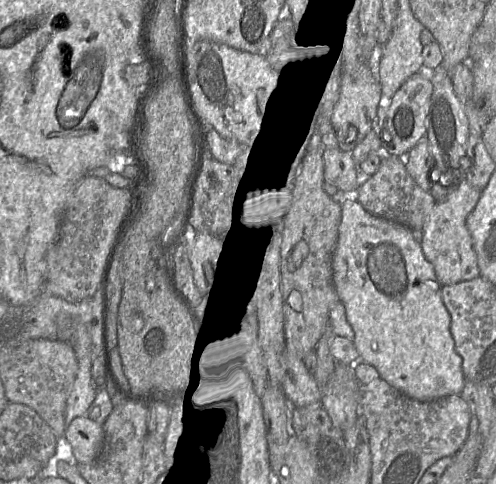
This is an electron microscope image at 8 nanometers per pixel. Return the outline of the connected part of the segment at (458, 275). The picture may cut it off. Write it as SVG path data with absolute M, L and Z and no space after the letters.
M464 178L451 194L435 203L421 229L420 246L423 256L432 265L442 286L454 285L480 276L476 252L466 226L466 220L474 210L480 194Z

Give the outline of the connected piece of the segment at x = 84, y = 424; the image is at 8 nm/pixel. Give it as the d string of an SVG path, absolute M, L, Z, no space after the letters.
M87 416L74 418L65 430L78 463L92 463L100 455L104 445L103 425Z

